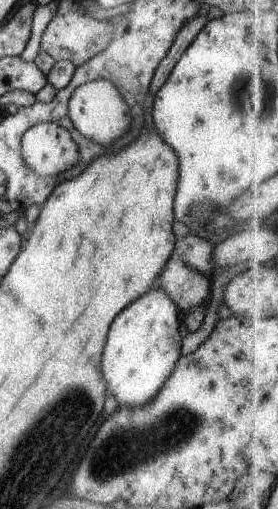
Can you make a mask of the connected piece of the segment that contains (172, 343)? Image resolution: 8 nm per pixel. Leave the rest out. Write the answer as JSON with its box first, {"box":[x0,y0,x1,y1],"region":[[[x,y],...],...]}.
{"box":[103,282,182,408],"region":[[[157,282],[113,320],[103,352],[103,374],[109,393],[120,404],[135,408],[152,401],[160,392],[182,355],[182,337],[178,331],[182,324],[181,315],[176,302]]]}

